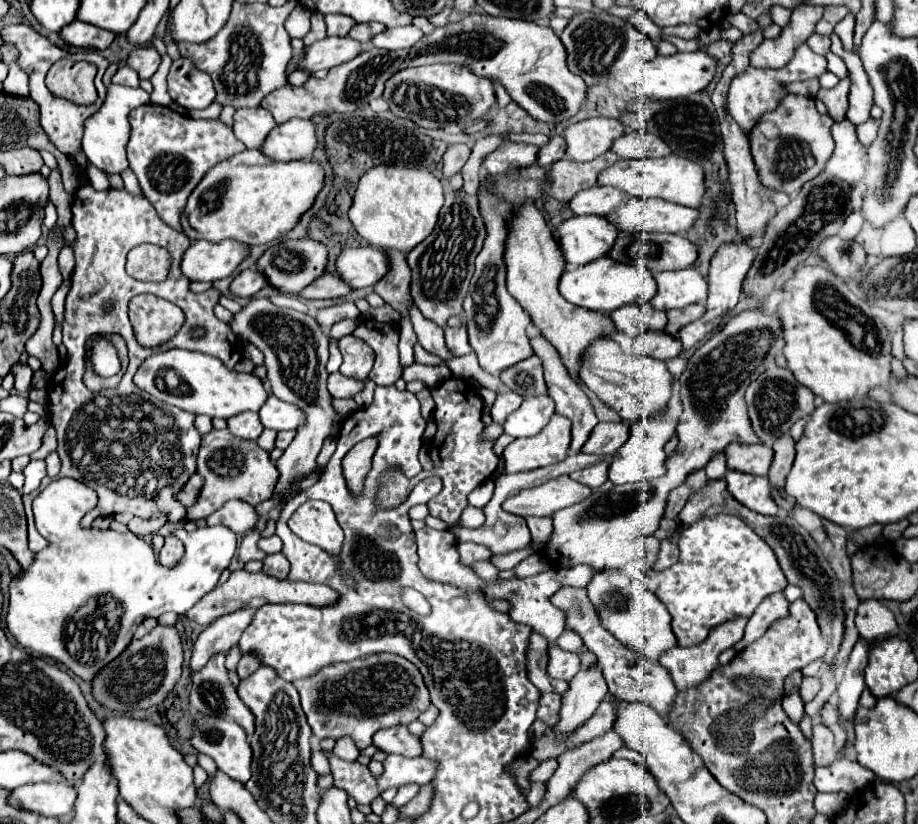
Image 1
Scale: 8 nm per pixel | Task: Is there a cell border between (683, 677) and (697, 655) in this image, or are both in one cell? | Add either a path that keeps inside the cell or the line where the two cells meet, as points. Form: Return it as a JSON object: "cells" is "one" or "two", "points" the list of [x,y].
{"cells":"one","points":[[692,668]]}

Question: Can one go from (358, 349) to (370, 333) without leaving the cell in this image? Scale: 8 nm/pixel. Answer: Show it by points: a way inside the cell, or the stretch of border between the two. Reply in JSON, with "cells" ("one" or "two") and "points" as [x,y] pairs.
{"cells":"two","points":[[353,334],[353,336],[356,336],[357,338],[364,340],[366,344],[369,344],[375,353],[375,362],[367,379]]}

